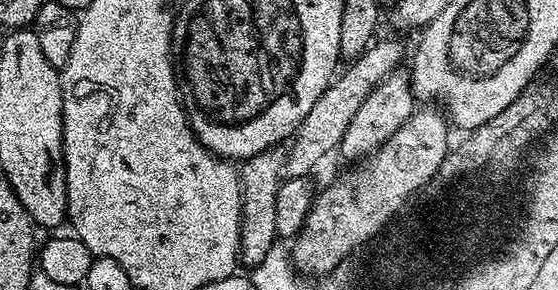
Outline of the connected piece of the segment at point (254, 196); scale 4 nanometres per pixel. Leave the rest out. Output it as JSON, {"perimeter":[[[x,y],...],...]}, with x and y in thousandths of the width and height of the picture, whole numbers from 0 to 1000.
{"perimeter":[[[495,507],[444,541],[427,572],[432,645],[427,897],[434,910],[437,900],[443,921],[468,907],[484,859],[496,845],[496,659],[502,631],[511,621],[507,569],[513,555],[513,524]]]}

